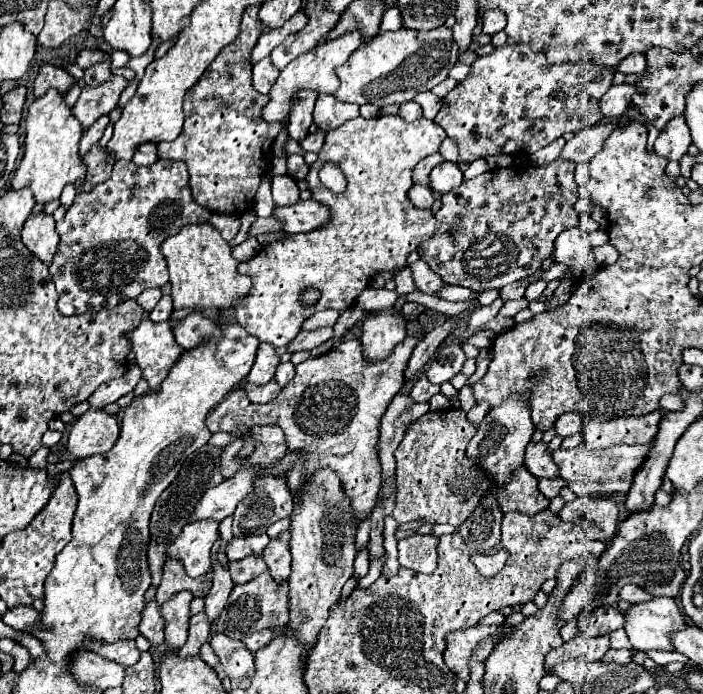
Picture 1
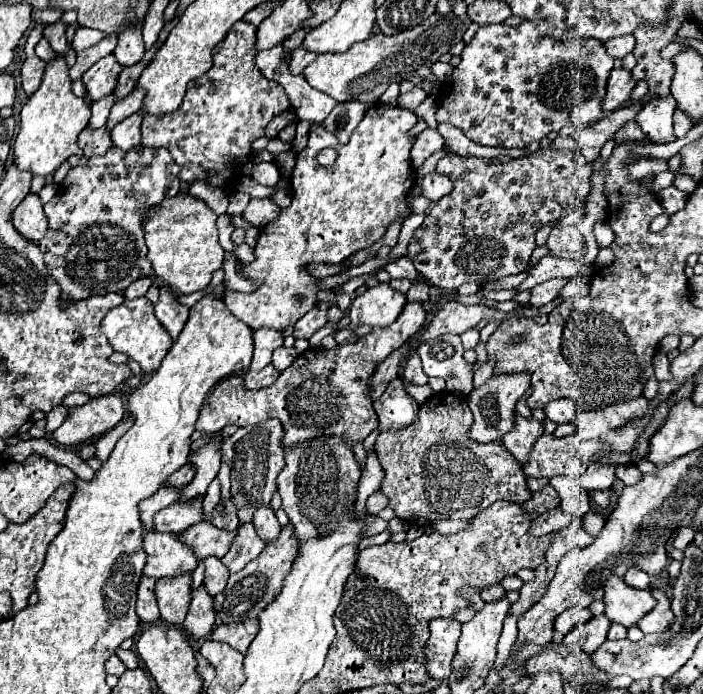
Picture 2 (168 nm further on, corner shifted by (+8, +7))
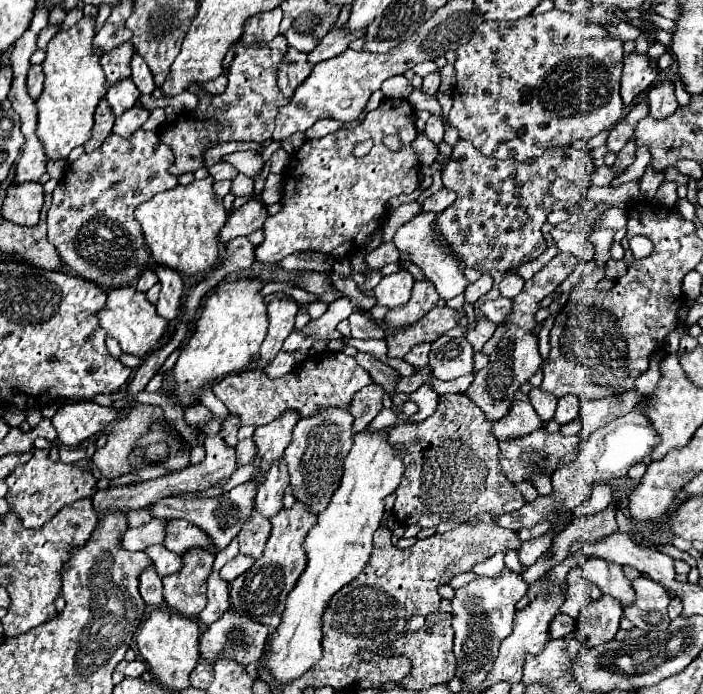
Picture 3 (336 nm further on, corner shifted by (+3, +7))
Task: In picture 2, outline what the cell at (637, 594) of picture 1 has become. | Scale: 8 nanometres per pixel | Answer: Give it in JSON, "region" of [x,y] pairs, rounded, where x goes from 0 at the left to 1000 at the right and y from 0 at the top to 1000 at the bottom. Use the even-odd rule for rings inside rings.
{"region":[[[896,820],[888,829],[888,837],[905,849],[922,849],[925,846],[925,831],[919,826],[913,826],[910,820]]]}

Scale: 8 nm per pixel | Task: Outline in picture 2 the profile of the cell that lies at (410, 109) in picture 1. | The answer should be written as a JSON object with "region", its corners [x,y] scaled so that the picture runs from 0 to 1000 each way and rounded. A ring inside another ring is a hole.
{"region":[[[592,122],[583,134],[575,134],[566,140],[566,154],[569,157],[592,157],[603,143],[606,143],[606,134],[600,128],[595,128],[595,122]]]}

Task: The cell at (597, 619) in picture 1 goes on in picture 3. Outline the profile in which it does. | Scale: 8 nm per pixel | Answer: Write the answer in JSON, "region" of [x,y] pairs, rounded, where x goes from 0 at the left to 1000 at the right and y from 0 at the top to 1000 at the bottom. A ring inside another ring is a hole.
{"region":[[[801,883],[789,886],[789,892],[781,901],[781,918],[784,921],[798,921],[812,909],[815,909],[815,892],[809,886],[801,886]]]}

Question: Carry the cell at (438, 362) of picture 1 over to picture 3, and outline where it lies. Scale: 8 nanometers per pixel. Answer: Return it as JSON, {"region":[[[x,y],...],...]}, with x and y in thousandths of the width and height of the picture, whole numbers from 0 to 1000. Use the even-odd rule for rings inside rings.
{"region":[[[627,483],[613,497],[610,526],[616,529],[619,546],[627,546],[627,549],[650,546],[650,543],[656,543],[661,537],[673,537],[673,503],[670,503],[670,497],[667,497],[667,491],[661,486],[636,486],[636,483]]]}

